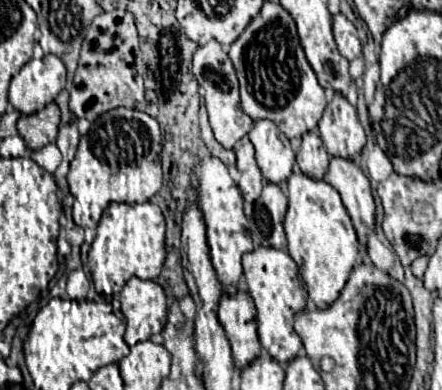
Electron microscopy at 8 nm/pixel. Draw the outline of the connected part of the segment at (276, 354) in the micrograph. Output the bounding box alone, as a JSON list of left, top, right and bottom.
[243,248,307,364]

